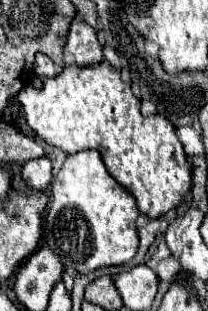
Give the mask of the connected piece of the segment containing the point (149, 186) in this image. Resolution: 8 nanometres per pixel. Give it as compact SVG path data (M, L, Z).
M108 62L94 64L90 68L78 68L78 66L66 66L62 74L56 78L46 78L42 88L36 90L32 86L26 86L18 100L24 108L28 126L34 130L34 134L44 140L48 146L60 148L66 154L76 154L80 150L98 150L110 176L124 186L134 198L138 212L144 214L150 220L166 216L170 210L178 208L192 186L192 166L184 156L182 144L176 136L174 126L162 118L162 116L142 116L140 114L140 100L130 92L130 86L126 86L120 80L120 72L114 70Z

